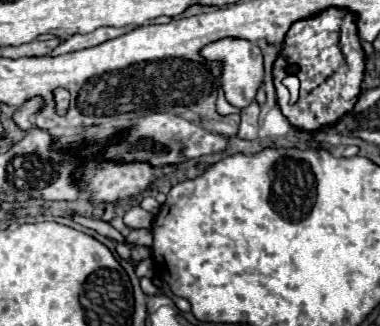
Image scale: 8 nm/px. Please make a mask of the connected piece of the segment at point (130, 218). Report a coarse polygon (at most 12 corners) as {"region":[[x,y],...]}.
{"region":[[141,206],[125,212],[129,228],[151,228],[153,214]]}

